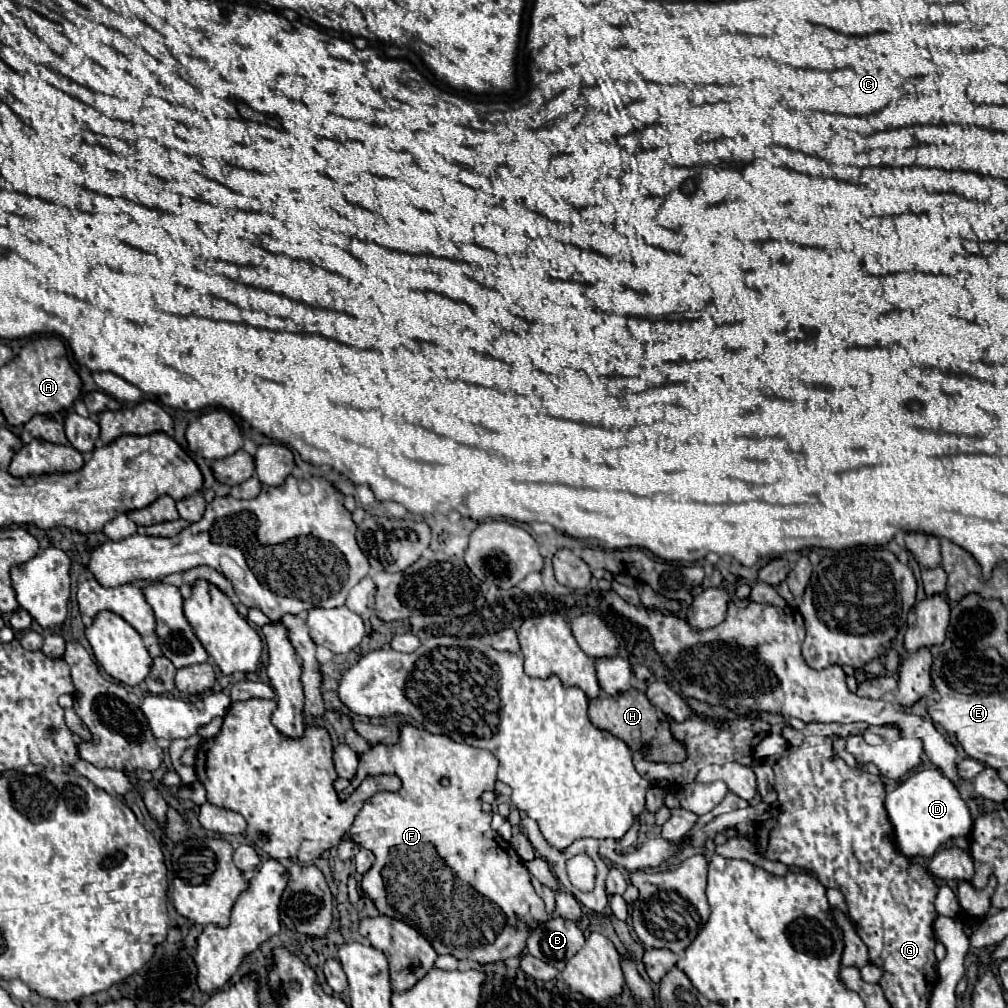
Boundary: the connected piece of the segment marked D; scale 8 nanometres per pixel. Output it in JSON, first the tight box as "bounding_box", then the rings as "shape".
{"bounding_box":[885,769,973,857],"shape":[[[939,769],[913,773],[895,791],[887,793],[885,809],[895,827],[893,833],[897,849],[901,849],[901,853],[905,853],[907,857],[931,857],[945,841],[959,835],[969,835],[973,825],[967,803],[961,799],[957,787]]]}

